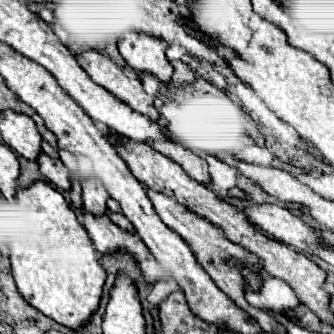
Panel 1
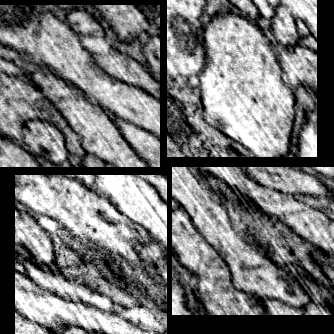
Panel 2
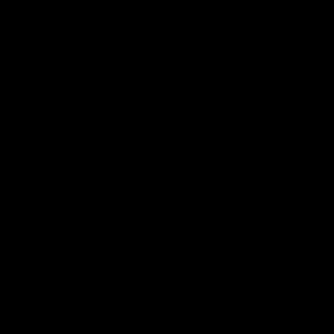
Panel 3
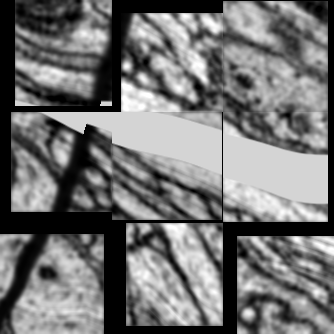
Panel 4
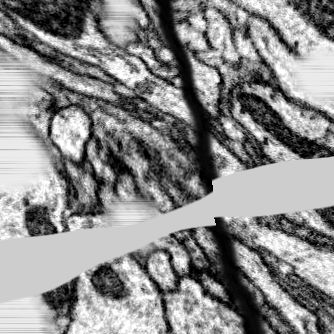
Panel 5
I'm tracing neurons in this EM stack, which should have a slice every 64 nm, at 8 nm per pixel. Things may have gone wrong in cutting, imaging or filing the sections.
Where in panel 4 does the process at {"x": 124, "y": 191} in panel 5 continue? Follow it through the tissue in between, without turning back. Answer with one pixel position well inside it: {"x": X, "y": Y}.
{"x": 95, "y": 179}

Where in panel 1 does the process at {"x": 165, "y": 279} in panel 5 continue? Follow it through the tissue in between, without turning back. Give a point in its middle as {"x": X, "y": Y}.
{"x": 95, "y": 199}

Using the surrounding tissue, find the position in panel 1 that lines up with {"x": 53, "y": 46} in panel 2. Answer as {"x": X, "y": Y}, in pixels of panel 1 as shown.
{"x": 31, "y": 45}

